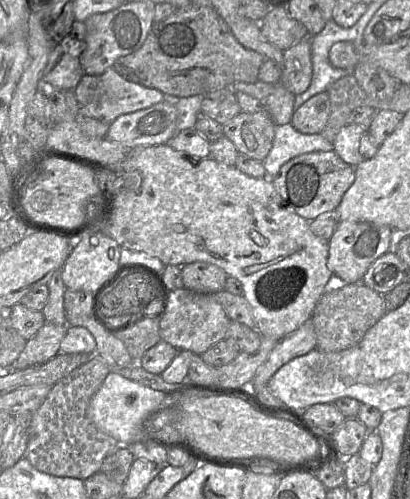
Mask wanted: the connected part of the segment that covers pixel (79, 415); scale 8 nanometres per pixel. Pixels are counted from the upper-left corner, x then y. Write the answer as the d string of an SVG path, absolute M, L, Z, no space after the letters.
M99 355L79 366L55 383L40 407L28 417L28 443L24 457L40 472L57 476L86 480L99 472L103 460L120 445L111 436L103 433L87 417L87 409L92 396L102 385L111 371L111 366Z

